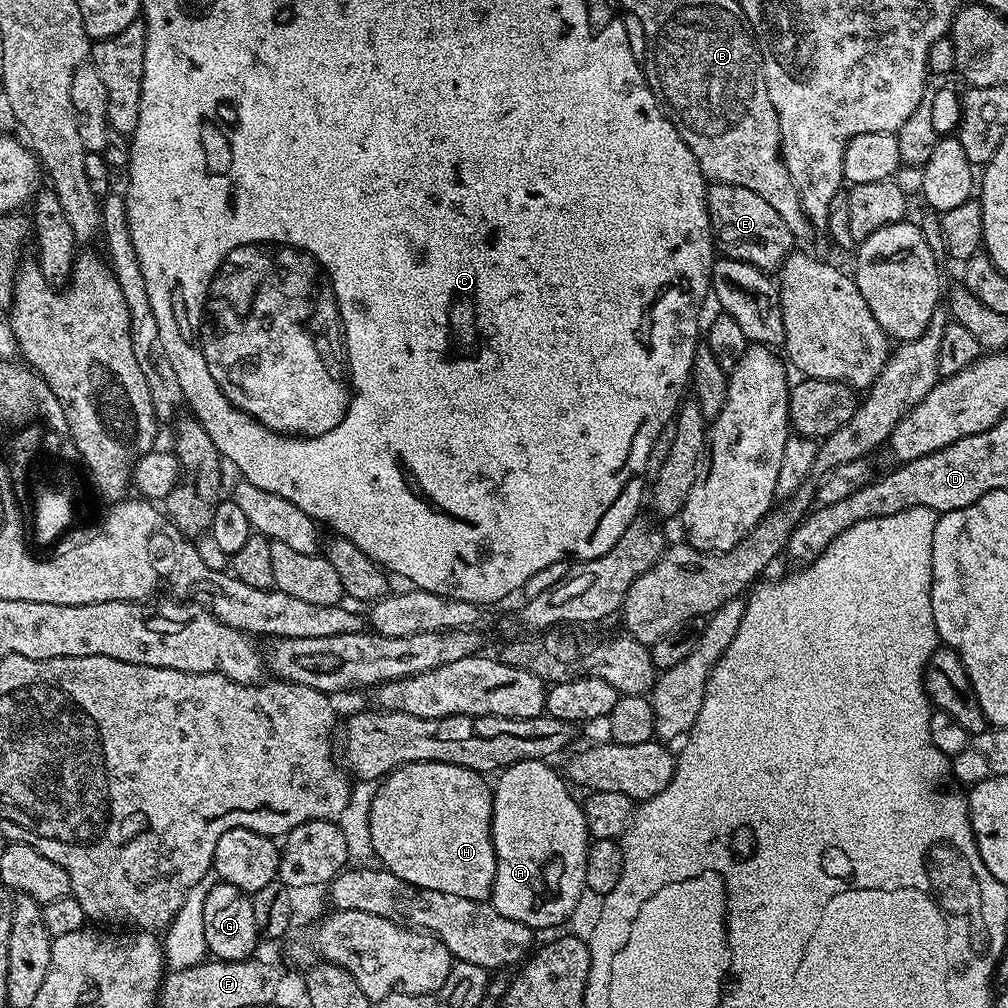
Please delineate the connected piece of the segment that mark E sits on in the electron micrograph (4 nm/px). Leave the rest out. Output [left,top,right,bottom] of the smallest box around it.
[708,184,794,274]

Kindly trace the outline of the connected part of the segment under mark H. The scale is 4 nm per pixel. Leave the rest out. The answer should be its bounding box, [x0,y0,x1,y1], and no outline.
[368,762,496,901]

